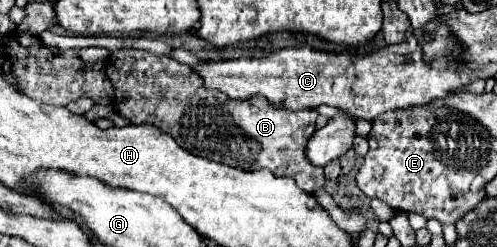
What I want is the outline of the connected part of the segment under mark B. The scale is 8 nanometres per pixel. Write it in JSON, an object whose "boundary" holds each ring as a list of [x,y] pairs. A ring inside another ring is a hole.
{"boundary":[[[115,51],[107,61],[107,75],[115,87],[115,109],[131,123],[149,123],[169,133],[189,153],[209,161],[225,163],[243,171],[269,169],[279,177],[291,177],[307,191],[315,193],[325,185],[323,167],[315,167],[305,157],[305,145],[313,135],[317,121],[315,109],[285,111],[271,107],[261,95],[235,101],[219,91],[209,91],[201,85],[201,77],[191,67],[155,55],[149,51]],[[185,115],[185,127],[181,117]]]}

